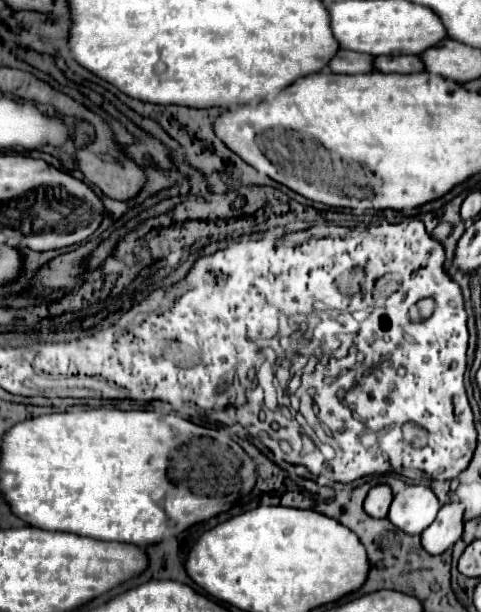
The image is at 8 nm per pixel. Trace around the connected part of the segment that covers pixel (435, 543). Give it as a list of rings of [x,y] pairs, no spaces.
[[[449,503],[439,509],[435,521],[421,533],[421,543],[425,551],[429,551],[431,555],[441,555],[445,549],[453,547],[461,533],[463,533],[463,505]]]

